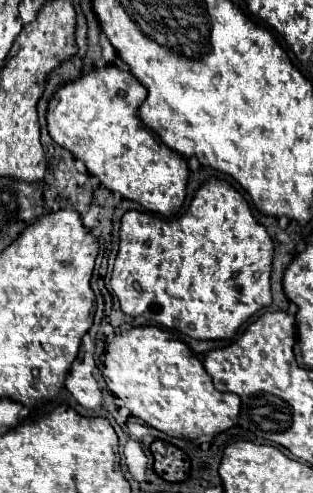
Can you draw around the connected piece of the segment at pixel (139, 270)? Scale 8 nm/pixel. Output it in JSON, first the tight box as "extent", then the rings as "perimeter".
{"extent":[111,179,273,341],"perimeter":[[[209,179],[201,185],[183,217],[171,221],[141,211],[127,211],[123,215],[111,287],[119,297],[121,311],[129,317],[143,317],[199,341],[223,341],[231,339],[251,315],[271,305],[271,261],[273,241],[267,229],[251,215],[247,201],[229,183]]]}

